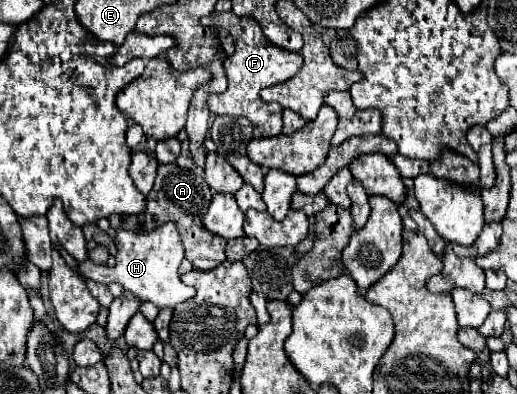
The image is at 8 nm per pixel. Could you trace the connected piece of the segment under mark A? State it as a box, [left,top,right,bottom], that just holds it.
[110,164,226,270]

